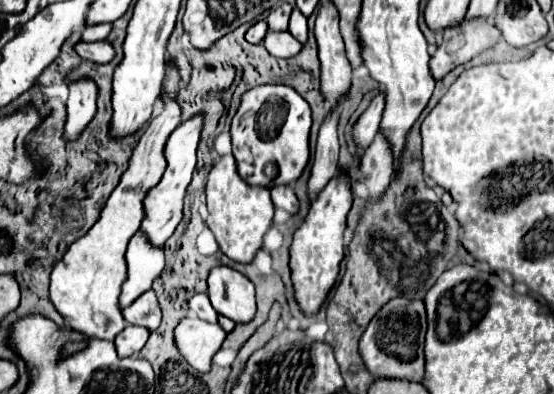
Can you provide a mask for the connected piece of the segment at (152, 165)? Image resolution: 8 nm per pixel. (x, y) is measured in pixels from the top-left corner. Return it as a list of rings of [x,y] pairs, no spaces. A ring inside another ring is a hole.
[[[167,60],[167,64],[171,64],[171,70],[161,94],[163,112],[159,116],[153,116],[145,132],[141,134],[129,158],[129,168],[121,174],[117,188],[111,192],[101,212],[101,222],[95,222],[95,226],[83,238],[73,242],[51,272],[51,302],[61,316],[71,318],[71,328],[85,336],[115,340],[115,336],[127,326],[119,308],[119,292],[123,280],[127,278],[123,252],[127,250],[127,242],[131,240],[131,236],[139,230],[139,224],[143,220],[143,200],[147,192],[161,180],[165,172],[165,142],[169,134],[181,124],[181,106],[177,104],[181,76],[171,60]]]

